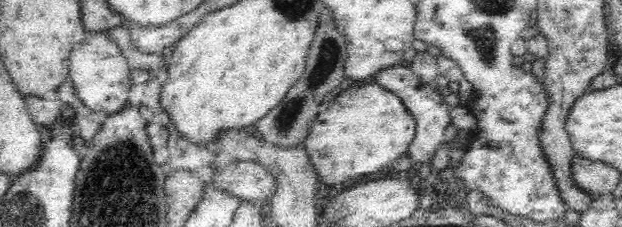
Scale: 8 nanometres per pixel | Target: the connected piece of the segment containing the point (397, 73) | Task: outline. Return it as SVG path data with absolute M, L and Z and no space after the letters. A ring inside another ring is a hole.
M405 63L382 69L377 73L375 80L379 86L392 91L395 96L398 96L416 120L416 134L407 153L408 157L412 159L412 167L407 174L416 175L418 169L425 162L431 160L436 148L443 142L445 132L451 123L450 105L445 102L434 85L422 81L418 77L418 73L412 71L410 66Z

